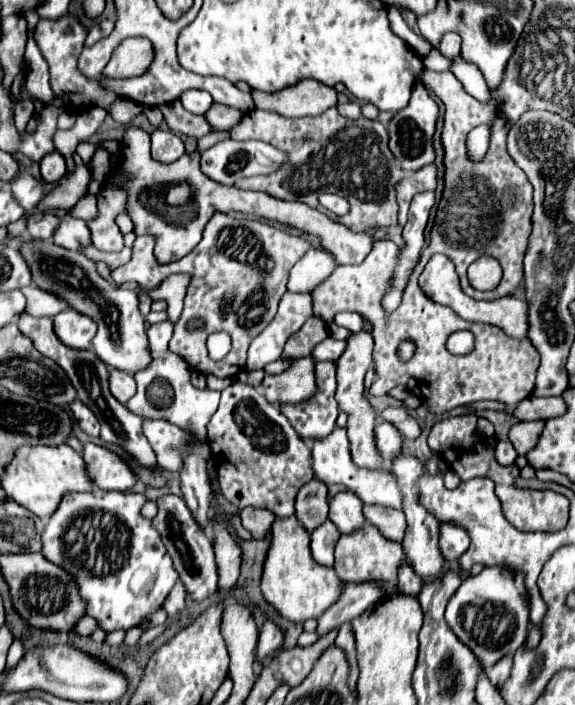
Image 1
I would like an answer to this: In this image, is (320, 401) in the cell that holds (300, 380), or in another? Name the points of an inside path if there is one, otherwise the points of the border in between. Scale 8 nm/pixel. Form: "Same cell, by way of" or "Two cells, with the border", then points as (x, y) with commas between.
Two cells, with the border (278, 406), (284, 403), (292, 404), (303, 402), (303, 400), (309, 399), (316, 392), (316, 378), (314, 373), (314, 367), (316, 363)

